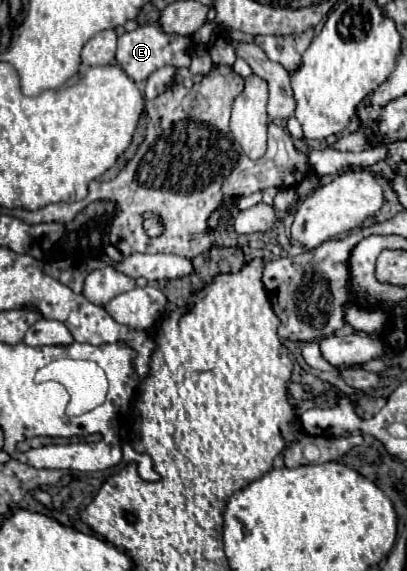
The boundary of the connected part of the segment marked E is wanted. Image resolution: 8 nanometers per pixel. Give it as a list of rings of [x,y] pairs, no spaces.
[[[159,23],[143,25],[143,27],[139,27],[135,31],[127,31],[119,37],[117,63],[123,65],[125,73],[133,81],[145,81],[153,71],[157,71],[165,65],[189,67],[189,63],[191,63],[191,57],[187,53],[189,45],[191,45],[191,37],[187,37],[187,35],[169,35],[159,27]]]

